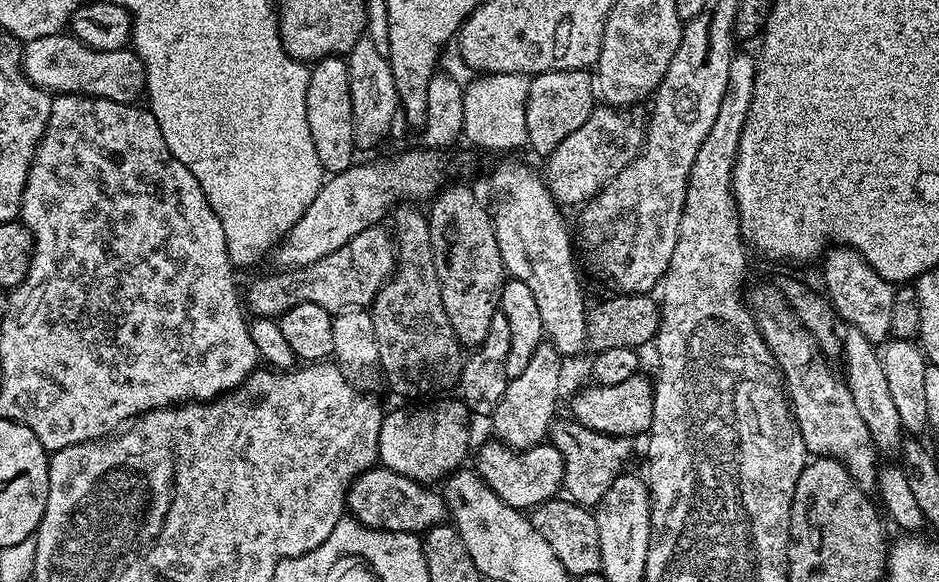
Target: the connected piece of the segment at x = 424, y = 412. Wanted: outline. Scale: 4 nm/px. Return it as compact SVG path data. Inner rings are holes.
M436 398L430 402L420 402L417 408L396 408L393 412L389 411L385 415L382 422L382 430L380 431L380 454L379 463L383 467L389 468L392 472L402 474L411 480L421 482L432 482L428 480L443 481L452 475L461 467L460 464L464 459L469 459L470 448L468 452L468 419L470 413L467 404L463 399L456 400L440 400L444 398Z

